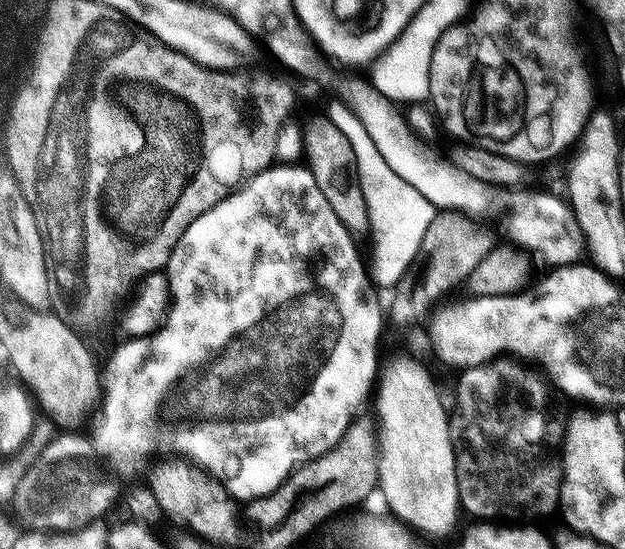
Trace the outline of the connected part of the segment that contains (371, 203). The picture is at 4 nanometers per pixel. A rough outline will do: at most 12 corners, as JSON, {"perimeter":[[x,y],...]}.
{"perimeter":[[336,98],[326,117],[352,146],[371,237],[409,267],[435,206],[390,170]]}

